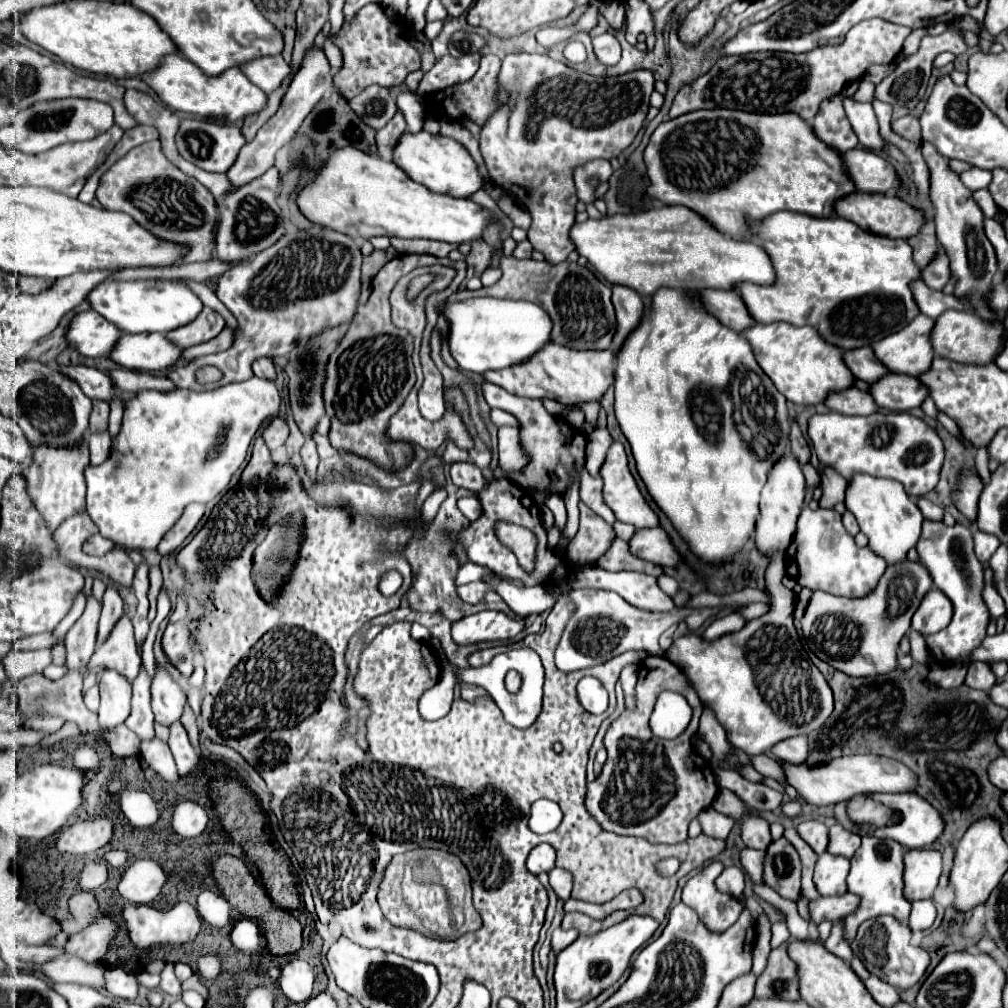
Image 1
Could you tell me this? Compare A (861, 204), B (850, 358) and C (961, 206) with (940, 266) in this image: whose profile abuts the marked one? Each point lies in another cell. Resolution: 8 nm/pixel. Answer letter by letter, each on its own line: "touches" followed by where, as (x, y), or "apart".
A: apart
B: apart
C: touches (948, 260)

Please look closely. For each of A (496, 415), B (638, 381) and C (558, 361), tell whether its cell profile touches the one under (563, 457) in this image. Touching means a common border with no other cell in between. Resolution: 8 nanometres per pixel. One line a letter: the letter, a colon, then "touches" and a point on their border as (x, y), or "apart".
A: touches (508, 412)
B: apart
C: touches (511, 392)

